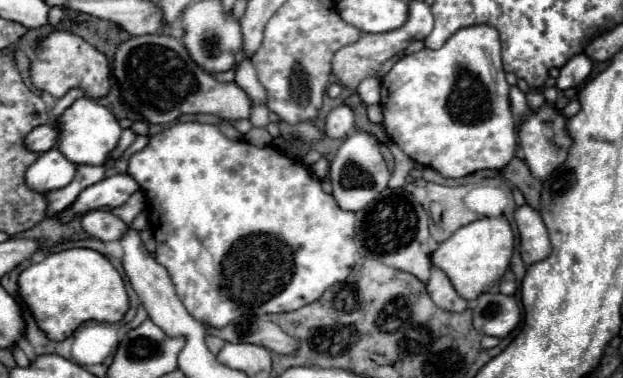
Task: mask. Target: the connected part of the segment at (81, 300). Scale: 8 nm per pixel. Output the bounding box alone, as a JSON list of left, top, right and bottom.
[17,248,129,342]

